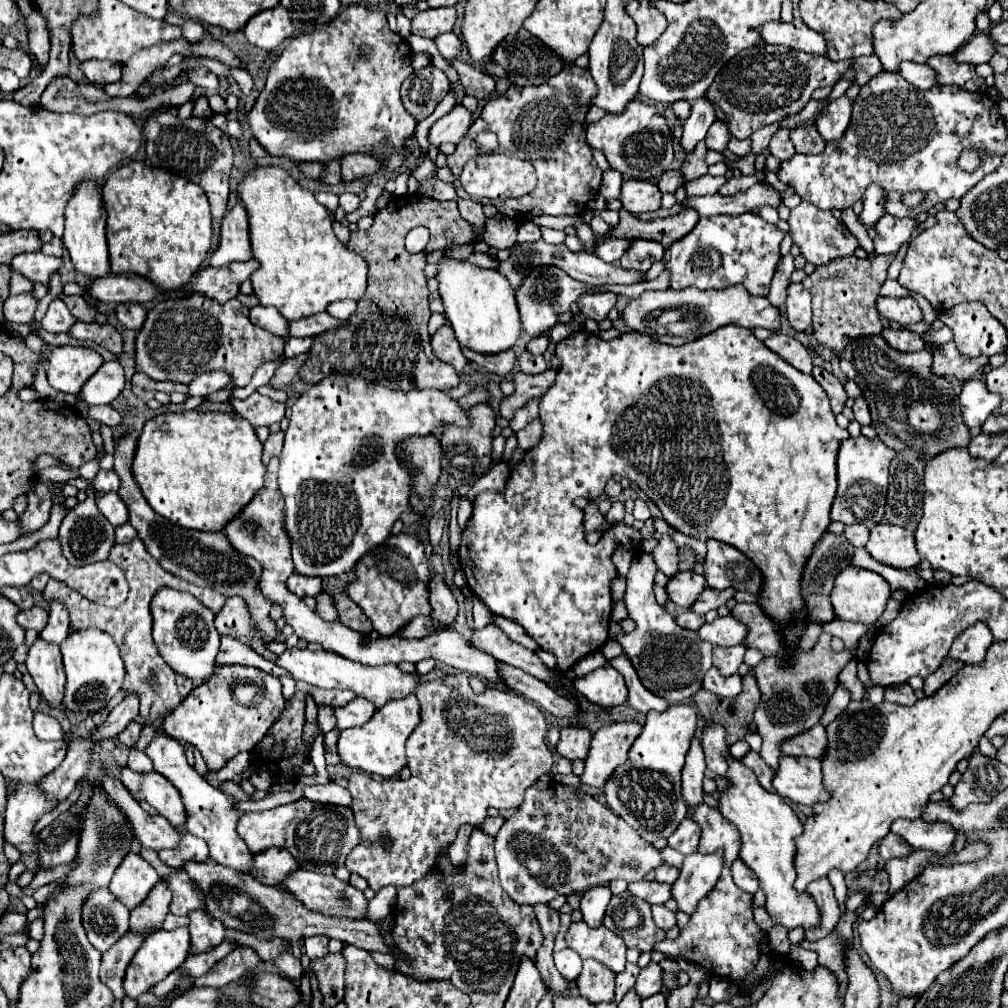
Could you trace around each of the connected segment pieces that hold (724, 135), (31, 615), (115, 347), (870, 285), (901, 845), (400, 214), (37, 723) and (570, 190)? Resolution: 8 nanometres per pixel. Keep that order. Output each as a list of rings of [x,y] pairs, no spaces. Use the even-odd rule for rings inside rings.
[[[715,120],[715,124],[709,128],[707,138],[705,138],[707,148],[709,148],[709,150],[715,150],[715,152],[723,152],[723,150],[727,148],[729,140],[731,140],[731,136],[729,136],[727,124],[721,122],[721,120]]]
[[[33,606],[33,608],[29,608],[29,610],[19,612],[17,622],[19,622],[19,626],[23,626],[25,630],[27,630],[27,628],[33,628],[33,630],[41,632],[41,630],[45,628],[45,624],[47,624],[47,610],[45,610],[45,608],[39,608],[39,606]]]
[[[75,322],[73,328],[69,330],[69,336],[73,336],[75,340],[95,342],[95,344],[103,346],[105,350],[113,352],[113,354],[121,354],[123,352],[123,340],[121,340],[119,332],[111,324]]]
[[[847,256],[835,260],[833,270],[821,266],[801,282],[813,296],[813,336],[837,358],[841,356],[849,340],[881,334],[881,320],[875,308],[875,300],[887,278],[889,262],[889,256],[873,256],[863,260],[859,260],[857,256]]]
[[[889,832],[889,836],[885,836],[881,842],[879,842],[879,856],[883,860],[891,860],[891,858],[901,858],[901,856],[907,856],[911,854],[911,848],[909,844],[905,844],[905,840],[901,840],[901,836]]]
[[[423,194],[393,198],[389,206],[375,214],[373,226],[369,230],[351,232],[347,248],[365,258],[369,266],[369,288],[359,300],[357,310],[347,318],[347,324],[313,338],[313,346],[307,352],[311,360],[303,362],[299,368],[299,378],[303,384],[311,386],[323,376],[341,368],[363,374],[369,382],[401,390],[437,388],[447,392],[459,384],[455,368],[437,360],[431,350],[431,338],[427,334],[431,310],[425,278],[429,250],[419,254],[409,254],[405,250],[405,236],[415,226],[429,228],[431,252],[449,246],[461,246],[473,236],[471,224],[461,218],[453,200],[437,202]]]
[[[35,712],[33,730],[35,730],[35,736],[39,736],[39,740],[63,740],[61,724],[57,722],[57,718],[53,718],[49,714]]]
[[[567,64],[561,74],[551,76],[551,80],[541,86],[511,86],[499,96],[491,96],[479,118],[471,124],[467,136],[457,144],[455,152],[447,156],[447,166],[455,174],[457,196],[467,198],[467,192],[459,184],[459,174],[467,160],[477,156],[473,138],[483,130],[491,130],[499,136],[499,152],[529,160],[537,170],[537,188],[528,194],[535,200],[535,207],[528,215],[581,214],[587,202],[599,194],[601,184],[601,170],[585,142],[585,116],[591,108],[589,100],[593,100],[595,94],[597,86],[591,74],[575,64]]]

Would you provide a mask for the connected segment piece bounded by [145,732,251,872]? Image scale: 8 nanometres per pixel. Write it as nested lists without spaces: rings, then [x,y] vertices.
[[[157,732],[153,742],[147,746],[145,754],[153,760],[155,770],[159,774],[163,774],[181,794],[181,800],[185,804],[185,810],[189,812],[189,820],[185,824],[187,832],[205,838],[209,844],[209,856],[223,864],[229,866],[233,870],[241,870],[247,872],[247,868],[251,866],[251,852],[245,846],[245,842],[241,840],[241,836],[237,834],[237,820],[241,818],[241,814],[237,814],[233,802],[217,788],[213,788],[205,778],[201,778],[195,768],[189,766],[189,762],[185,760],[185,750],[179,746],[177,740],[173,740],[171,736],[167,736],[165,732]]]

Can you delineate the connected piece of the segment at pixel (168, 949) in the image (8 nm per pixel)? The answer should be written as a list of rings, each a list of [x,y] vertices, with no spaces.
[[[175,928],[175,930],[163,930],[163,934],[151,934],[143,946],[133,956],[127,974],[125,974],[125,994],[129,998],[137,998],[143,992],[149,992],[157,982],[167,978],[173,970],[177,970],[185,958],[191,954],[191,940],[187,928]]]

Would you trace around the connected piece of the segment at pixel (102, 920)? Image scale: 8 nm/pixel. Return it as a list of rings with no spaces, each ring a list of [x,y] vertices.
[[[101,888],[93,892],[83,906],[83,926],[89,942],[99,952],[105,952],[129,930],[129,910],[109,892],[109,888]]]

